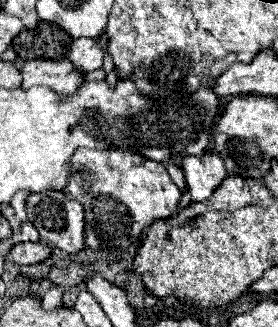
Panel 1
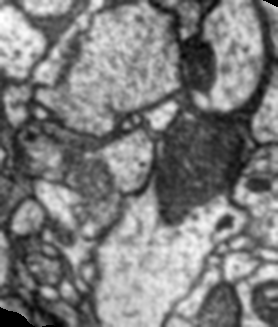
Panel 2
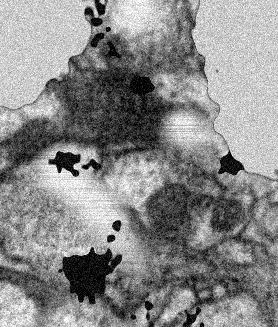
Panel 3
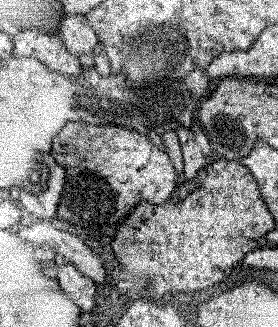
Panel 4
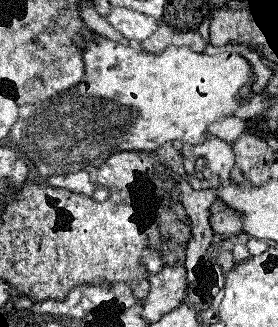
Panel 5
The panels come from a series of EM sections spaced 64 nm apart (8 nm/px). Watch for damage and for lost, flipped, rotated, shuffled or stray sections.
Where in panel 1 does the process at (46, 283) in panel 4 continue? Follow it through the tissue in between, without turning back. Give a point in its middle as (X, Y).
(52, 300)

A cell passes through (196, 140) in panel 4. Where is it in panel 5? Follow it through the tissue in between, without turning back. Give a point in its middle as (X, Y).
(77, 182)

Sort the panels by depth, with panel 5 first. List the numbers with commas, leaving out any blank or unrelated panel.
5, 2, 3, 1, 4

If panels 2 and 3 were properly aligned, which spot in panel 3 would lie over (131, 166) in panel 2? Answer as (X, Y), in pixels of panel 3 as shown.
(142, 172)

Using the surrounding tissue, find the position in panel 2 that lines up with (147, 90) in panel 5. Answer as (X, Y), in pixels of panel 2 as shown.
(188, 231)

